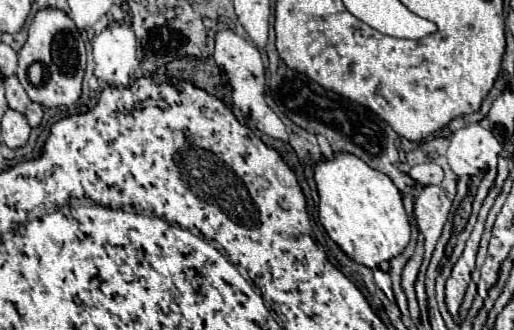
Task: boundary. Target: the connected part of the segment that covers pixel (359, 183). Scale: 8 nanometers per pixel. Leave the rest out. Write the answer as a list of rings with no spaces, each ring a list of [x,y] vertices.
[[[336,153],[332,161],[316,165],[314,181],[320,195],[320,223],[352,261],[374,269],[382,261],[390,261],[404,253],[410,241],[410,223],[402,205],[402,195],[390,177],[370,169],[362,159],[350,153]]]

